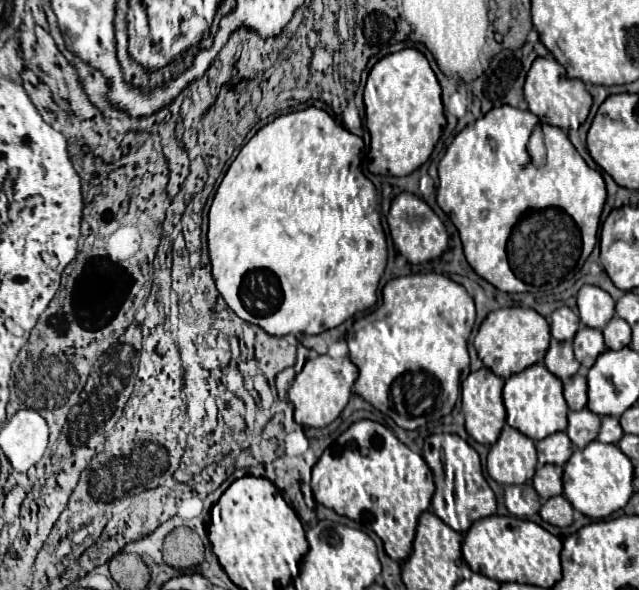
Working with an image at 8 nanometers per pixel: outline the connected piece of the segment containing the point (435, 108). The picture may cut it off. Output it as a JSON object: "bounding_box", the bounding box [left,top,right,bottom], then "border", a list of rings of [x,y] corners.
{"bounding_box":[365,48,445,176],"border":[[[405,48],[373,66],[365,84],[365,126],[371,134],[367,166],[371,174],[407,176],[429,160],[445,128],[445,116],[441,86],[419,50]]]}

